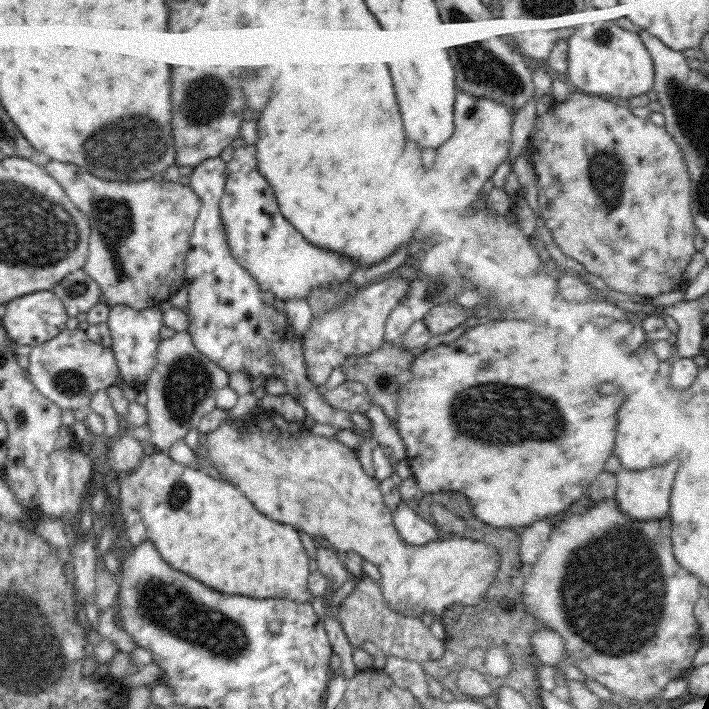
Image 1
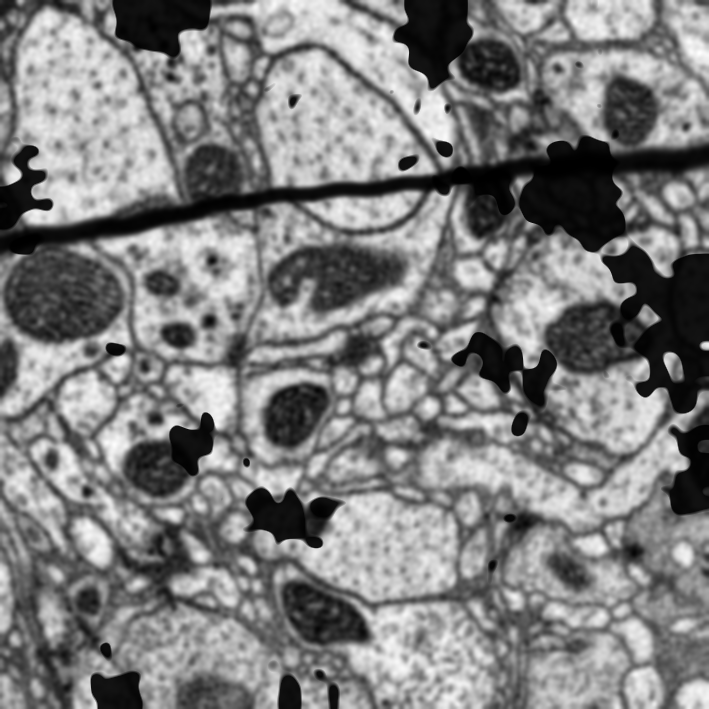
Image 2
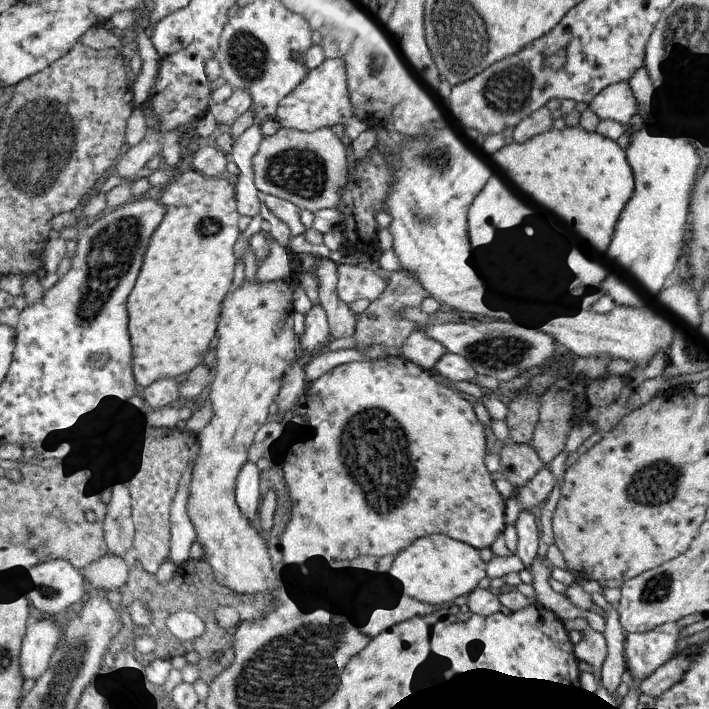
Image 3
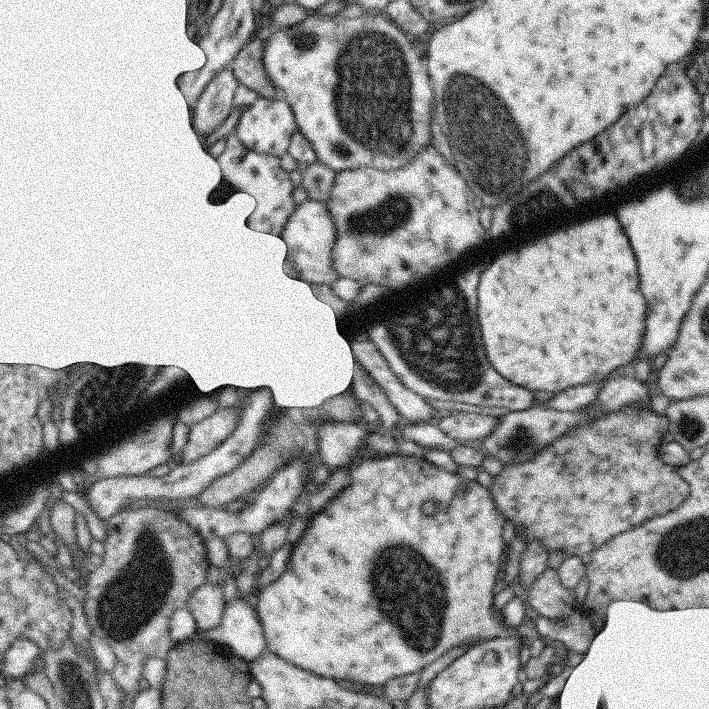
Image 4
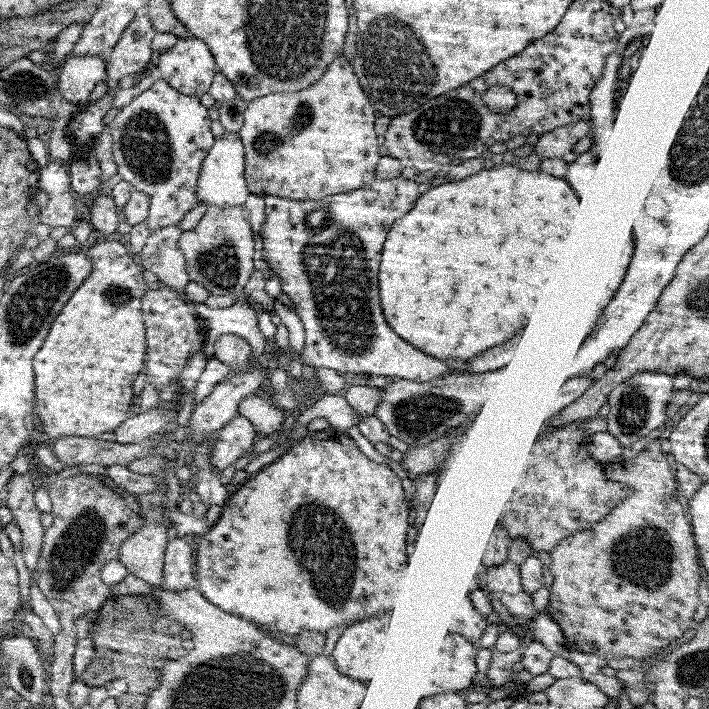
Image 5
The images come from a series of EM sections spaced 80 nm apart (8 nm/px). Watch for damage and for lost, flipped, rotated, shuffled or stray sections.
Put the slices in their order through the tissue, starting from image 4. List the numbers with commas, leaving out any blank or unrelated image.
4, 5, 2, 3, 1

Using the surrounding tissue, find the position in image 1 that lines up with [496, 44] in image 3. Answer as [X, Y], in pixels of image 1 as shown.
[147, 103]

